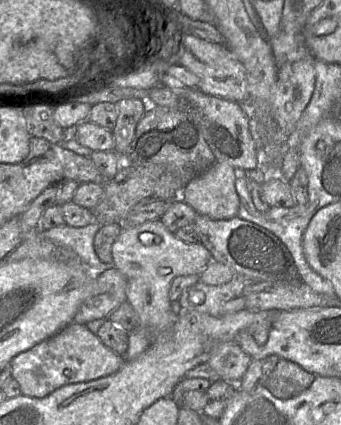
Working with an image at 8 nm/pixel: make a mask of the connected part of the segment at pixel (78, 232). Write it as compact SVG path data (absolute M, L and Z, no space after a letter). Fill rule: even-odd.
M93 220L84 227L71 227L64 224L49 230L41 230L40 234L72 249L88 268L101 273L110 265L103 264L95 252L94 238L100 227L101 225Z

